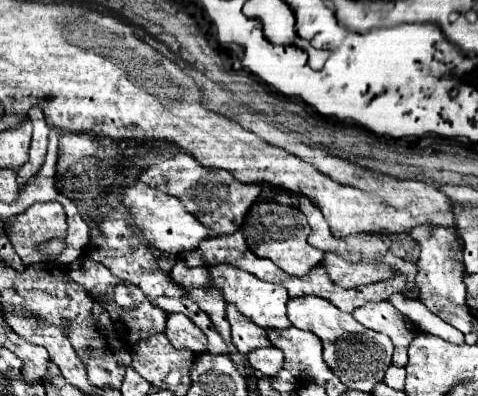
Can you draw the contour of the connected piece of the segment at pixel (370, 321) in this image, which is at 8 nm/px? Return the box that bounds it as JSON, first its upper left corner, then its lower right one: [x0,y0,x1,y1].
[352,301,418,367]

